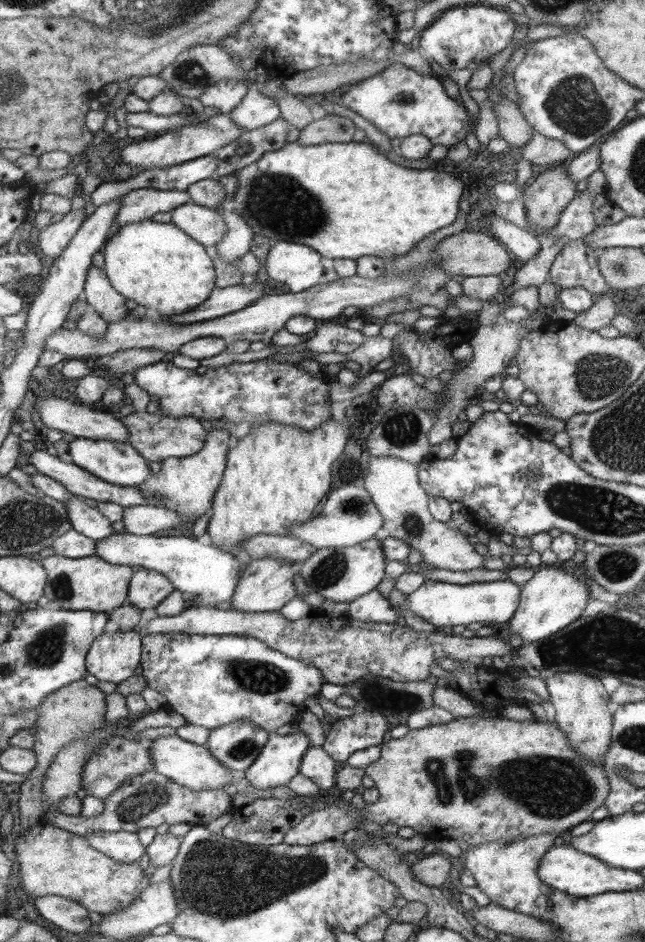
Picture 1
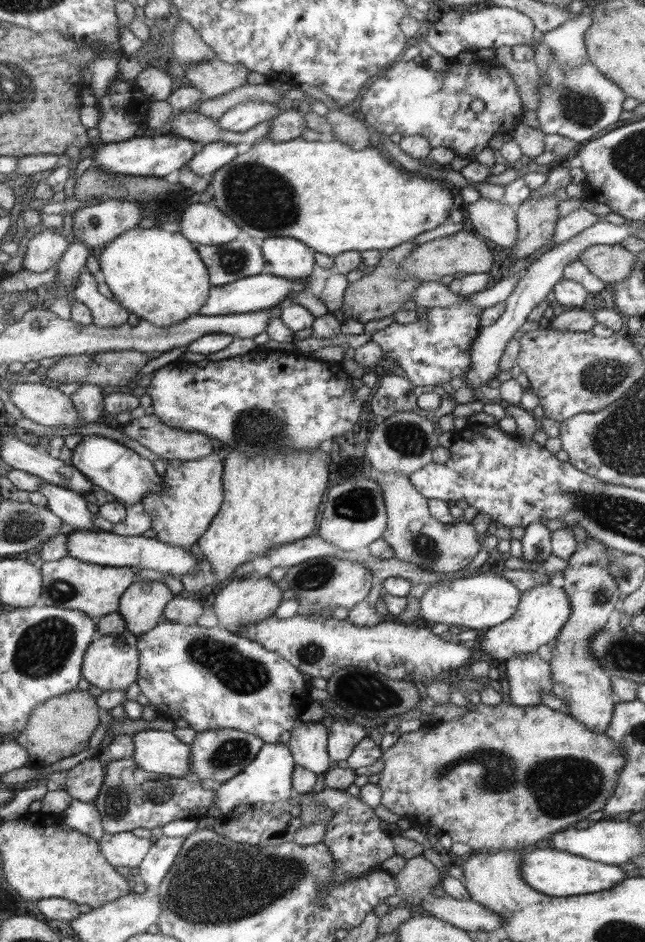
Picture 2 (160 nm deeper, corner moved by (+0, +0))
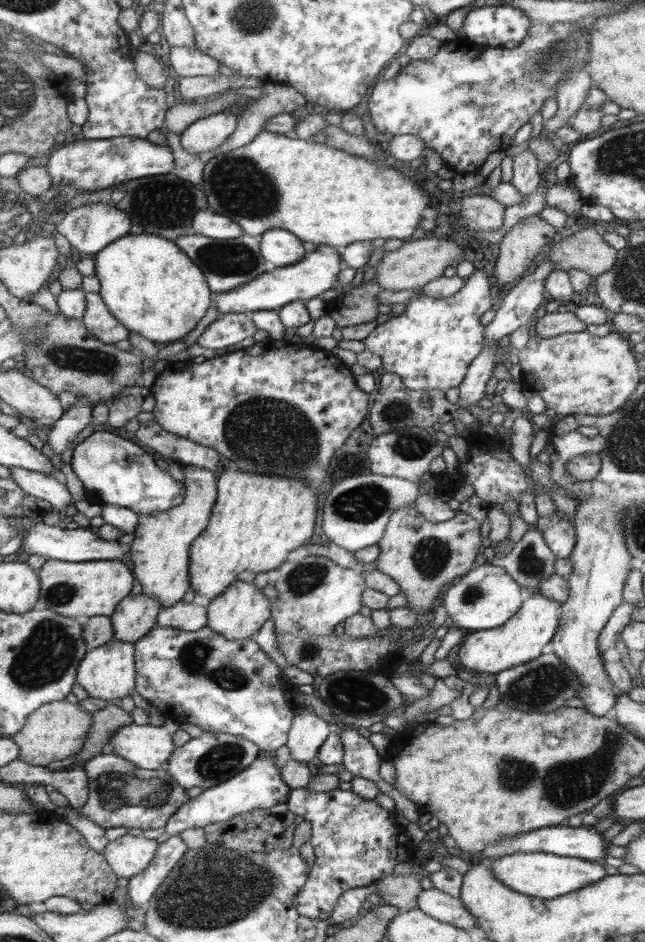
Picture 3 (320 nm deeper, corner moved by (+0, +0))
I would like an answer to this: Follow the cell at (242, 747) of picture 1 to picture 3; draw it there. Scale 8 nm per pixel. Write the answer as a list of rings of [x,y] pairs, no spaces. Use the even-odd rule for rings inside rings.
[[[204,731],[200,737],[191,738],[184,746],[176,747],[167,760],[166,771],[185,790],[191,788],[208,789],[226,780],[234,779],[247,770],[258,759],[260,748],[251,740],[224,732]]]

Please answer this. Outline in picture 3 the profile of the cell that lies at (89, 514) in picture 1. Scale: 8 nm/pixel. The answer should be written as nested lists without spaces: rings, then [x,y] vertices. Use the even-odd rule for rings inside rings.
[[[11,467],[12,480],[26,493],[40,500],[45,500],[53,506],[54,511],[66,508],[71,500],[70,491],[65,483],[54,475],[36,472],[25,468]]]

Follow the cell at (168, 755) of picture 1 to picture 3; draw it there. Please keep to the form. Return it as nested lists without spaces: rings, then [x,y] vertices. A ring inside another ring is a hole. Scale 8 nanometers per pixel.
[[[167,719],[162,726],[130,724],[120,727],[109,739],[113,752],[136,766],[158,770],[166,768],[175,750],[174,734],[180,724]]]

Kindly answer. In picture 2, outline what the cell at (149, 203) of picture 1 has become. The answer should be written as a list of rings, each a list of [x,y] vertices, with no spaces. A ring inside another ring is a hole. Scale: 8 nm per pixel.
[[[108,199],[95,205],[84,205],[71,215],[74,240],[87,244],[92,250],[138,227],[143,218],[143,210],[135,200]]]

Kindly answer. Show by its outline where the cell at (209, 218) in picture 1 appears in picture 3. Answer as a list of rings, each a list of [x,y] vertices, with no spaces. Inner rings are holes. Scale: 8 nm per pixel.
[[[200,210],[194,212],[192,221],[192,231],[208,238],[231,239],[242,236],[245,232],[237,222],[228,216],[218,214],[210,210]]]

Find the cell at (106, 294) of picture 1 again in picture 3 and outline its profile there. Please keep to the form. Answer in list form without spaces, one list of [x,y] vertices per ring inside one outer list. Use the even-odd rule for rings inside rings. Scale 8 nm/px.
[[[85,292],[87,300],[87,312],[81,319],[87,328],[87,332],[99,342],[115,345],[117,342],[127,340],[130,331],[112,316],[111,310],[104,303],[100,293]]]

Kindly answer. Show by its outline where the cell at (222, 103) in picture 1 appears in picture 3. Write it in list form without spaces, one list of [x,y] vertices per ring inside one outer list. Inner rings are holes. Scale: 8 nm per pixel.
[[[171,47],[168,60],[173,75],[180,77],[219,75],[219,61],[196,47]]]

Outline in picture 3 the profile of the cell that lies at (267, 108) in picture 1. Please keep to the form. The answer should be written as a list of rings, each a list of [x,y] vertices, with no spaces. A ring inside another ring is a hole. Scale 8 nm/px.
[[[235,112],[218,113],[196,120],[179,134],[182,146],[195,155],[210,154],[222,146],[237,127]]]

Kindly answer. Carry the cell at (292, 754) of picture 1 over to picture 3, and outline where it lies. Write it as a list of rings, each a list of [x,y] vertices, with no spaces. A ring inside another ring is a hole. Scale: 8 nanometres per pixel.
[[[269,753],[268,758],[256,759],[247,770],[240,772],[234,779],[226,780],[226,783],[204,789],[194,800],[188,800],[180,810],[168,820],[164,830],[171,837],[180,835],[184,830],[191,828],[204,828],[214,823],[224,823],[237,815],[242,815],[257,809],[276,807],[276,804],[284,803],[290,799],[290,786],[284,783],[279,773],[280,766],[275,763]]]

